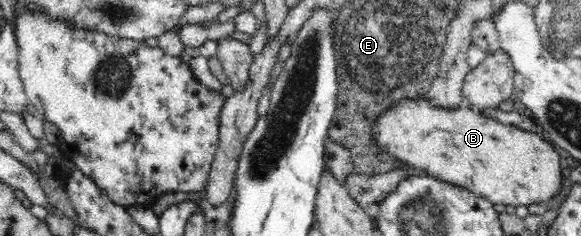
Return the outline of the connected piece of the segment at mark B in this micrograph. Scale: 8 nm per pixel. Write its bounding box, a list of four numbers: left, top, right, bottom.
[371,96,562,205]

